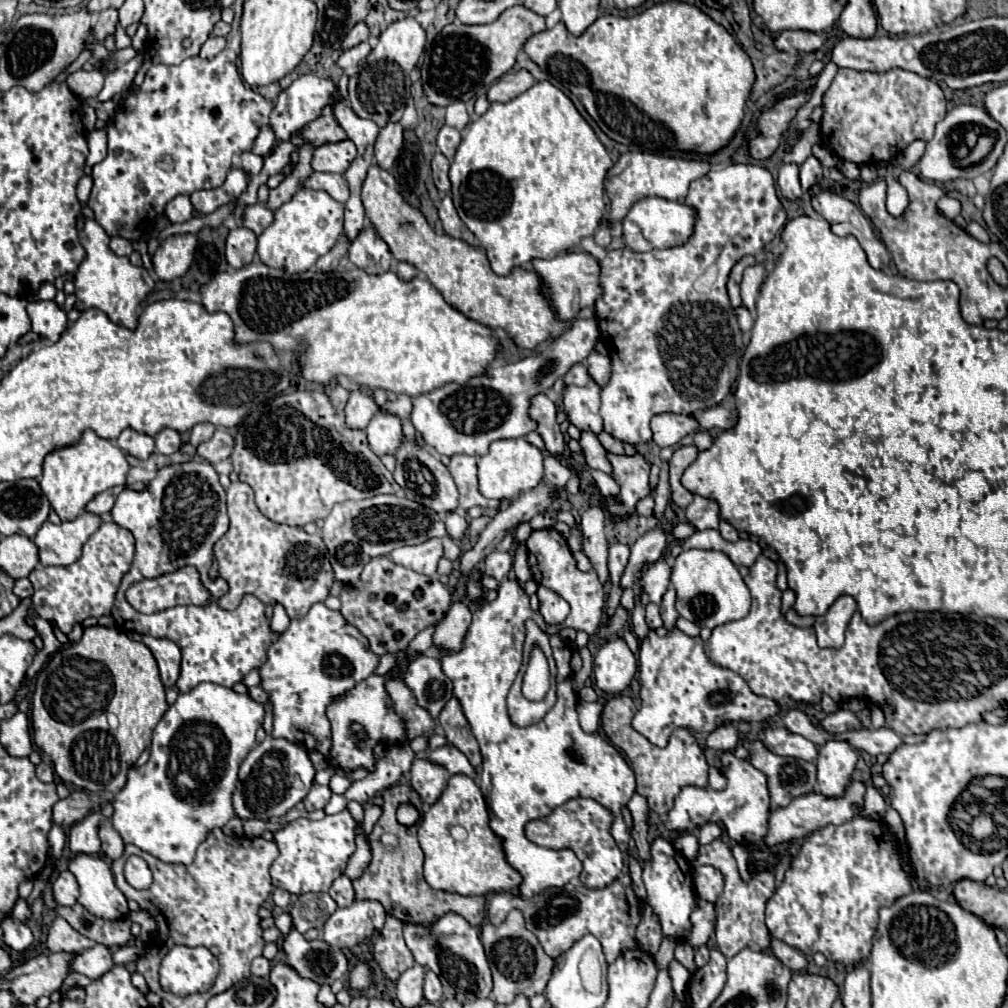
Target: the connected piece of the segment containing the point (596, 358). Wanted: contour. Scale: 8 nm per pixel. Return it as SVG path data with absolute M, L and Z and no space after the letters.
M596 349L590 351L590 355L586 357L586 363L588 363L588 371L590 371L590 377L600 385L600 387L606 387L606 381L610 379L610 359L600 355Z

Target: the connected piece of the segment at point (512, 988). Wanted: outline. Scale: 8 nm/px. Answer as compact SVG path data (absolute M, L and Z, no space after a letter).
M512 911L502 925L490 925L490 923L482 925L480 941L490 961L494 977L492 993L496 997L496 1003L512 1003L516 995L532 997L536 993L544 993L554 961L544 953L536 935L526 929L524 915L520 911Z

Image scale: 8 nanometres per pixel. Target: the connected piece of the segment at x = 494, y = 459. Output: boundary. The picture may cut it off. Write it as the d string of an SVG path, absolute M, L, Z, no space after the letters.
M526 437L494 441L490 445L488 455L478 459L478 485L480 493L488 499L512 499L518 497L520 491L532 489L542 481L542 453L538 447L526 441Z

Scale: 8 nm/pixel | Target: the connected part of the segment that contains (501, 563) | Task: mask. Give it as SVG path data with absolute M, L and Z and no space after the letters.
M494 551L486 557L484 561L484 573L488 577L494 577L496 581L502 581L508 577L508 573L512 571L512 555L510 553L500 553Z

